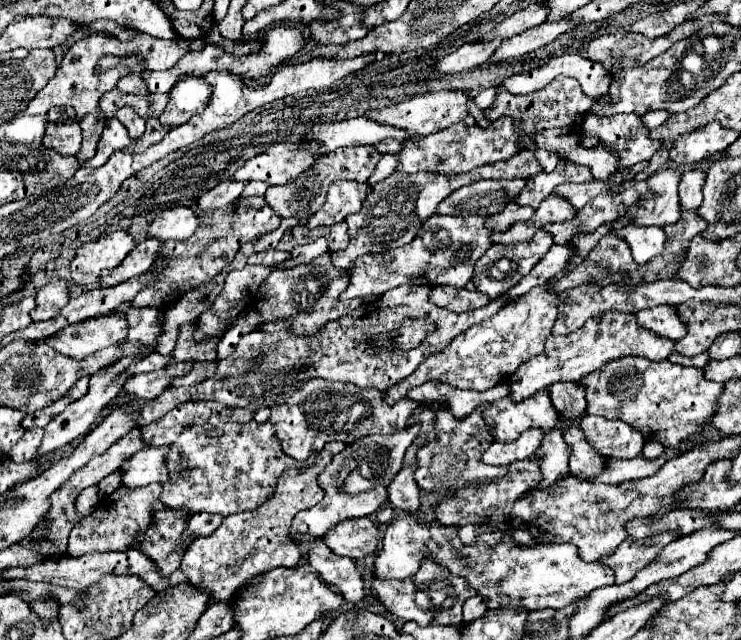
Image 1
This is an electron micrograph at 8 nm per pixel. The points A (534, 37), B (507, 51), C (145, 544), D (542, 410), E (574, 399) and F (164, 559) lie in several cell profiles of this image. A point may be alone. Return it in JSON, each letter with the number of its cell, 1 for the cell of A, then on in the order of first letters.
{"A":1,"B":1,"C":2,"D":3,"E":4,"F":2}

